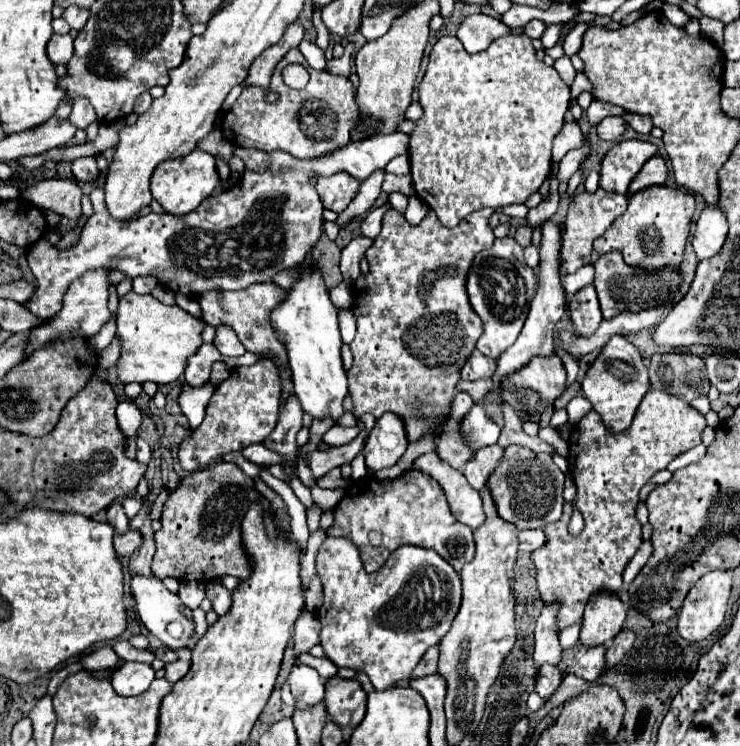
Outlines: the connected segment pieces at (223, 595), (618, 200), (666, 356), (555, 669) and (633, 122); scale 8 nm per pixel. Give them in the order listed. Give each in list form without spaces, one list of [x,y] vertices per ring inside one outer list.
[[[208,583],[208,585],[204,587],[204,591],[206,591],[206,599],[210,599],[212,609],[214,609],[218,615],[224,615],[224,613],[230,609],[232,593],[230,593],[222,583]]]
[[[598,187],[594,193],[584,191],[584,193],[574,195],[574,199],[570,201],[570,207],[568,207],[568,215],[564,221],[566,231],[562,237],[562,265],[568,273],[574,273],[580,267],[590,263],[592,241],[596,237],[600,237],[610,227],[610,223],[614,223],[614,219],[626,211],[626,207],[628,207],[626,195],[610,193],[610,191],[604,191],[602,187]]]
[[[656,353],[648,361],[652,389],[668,391],[670,395],[690,403],[696,397],[708,395],[710,381],[702,357],[692,353]]]
[[[542,665],[538,669],[538,675],[536,675],[536,687],[534,691],[540,695],[542,701],[548,701],[556,689],[560,687],[562,679],[564,679],[564,669],[560,669],[558,665]]]
[[[626,113],[624,121],[638,133],[648,134],[652,129],[652,119],[648,119],[646,115],[636,115],[636,113]]]

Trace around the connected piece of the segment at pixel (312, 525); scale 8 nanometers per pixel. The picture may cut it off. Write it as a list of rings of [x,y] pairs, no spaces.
[[[312,503],[312,507],[306,509],[306,517],[308,517],[308,529],[310,533],[314,533],[320,527],[320,515],[322,515],[322,507]]]

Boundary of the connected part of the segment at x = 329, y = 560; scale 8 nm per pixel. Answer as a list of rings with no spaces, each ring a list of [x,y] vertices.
[[[326,537],[316,557],[316,569],[324,583],[324,603],[318,609],[318,619],[322,623],[320,645],[326,657],[336,667],[350,667],[354,671],[366,673],[378,691],[388,689],[400,679],[408,679],[424,653],[432,645],[438,645],[440,639],[448,633],[460,609],[460,575],[452,565],[448,565],[438,553],[430,549],[402,545],[390,555],[388,563],[380,571],[366,573],[360,551],[350,539]]]

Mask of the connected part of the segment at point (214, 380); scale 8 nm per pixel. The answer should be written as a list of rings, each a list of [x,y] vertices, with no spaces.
[[[216,361],[214,363],[214,367],[212,367],[212,377],[210,377],[210,383],[214,385],[214,387],[218,387],[224,379],[228,379],[230,377],[230,367],[224,363],[224,361]]]

